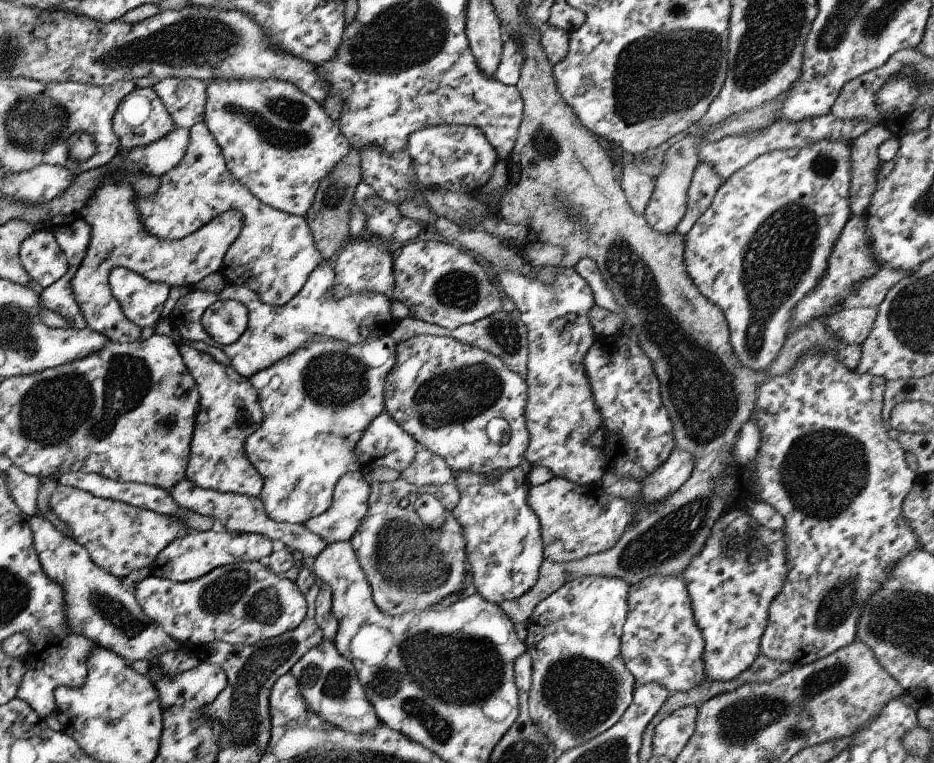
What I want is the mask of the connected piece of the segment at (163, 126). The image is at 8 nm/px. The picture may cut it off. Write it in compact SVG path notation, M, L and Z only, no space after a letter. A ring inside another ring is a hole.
M135 87L129 94L126 94L112 116L111 130L120 146L128 149L152 143L174 128L175 126L163 103L155 91L149 87L142 89Z

